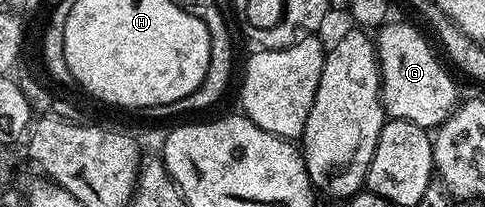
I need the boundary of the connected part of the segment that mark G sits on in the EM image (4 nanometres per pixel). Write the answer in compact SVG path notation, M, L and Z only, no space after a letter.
M394 21L382 26L374 38L386 116L397 121L417 123L423 129L434 131L455 110L461 94L454 79L447 74L448 66L441 60L438 52L435 54L431 50L422 31L415 25Z

